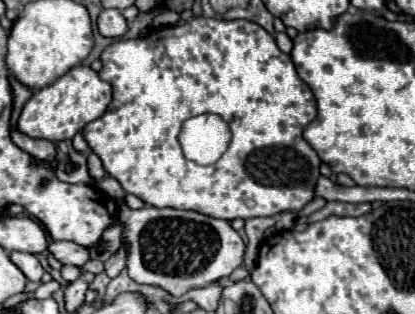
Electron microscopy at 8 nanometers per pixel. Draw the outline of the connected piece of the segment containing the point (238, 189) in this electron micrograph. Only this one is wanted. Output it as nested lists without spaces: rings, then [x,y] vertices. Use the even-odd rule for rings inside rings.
[[[193,17],[191,21],[185,21],[183,25],[175,25],[175,27],[161,27],[159,31],[153,31],[145,37],[137,37],[137,39],[121,39],[111,43],[109,47],[103,49],[101,53],[101,71],[99,77],[107,83],[111,83],[113,87],[113,99],[107,107],[107,111],[103,113],[103,117],[87,123],[83,127],[83,137],[87,141],[87,145],[93,149],[93,153],[99,155],[99,159],[103,161],[105,171],[119,181],[119,185],[125,189],[125,193],[131,193],[139,199],[143,199],[147,205],[153,207],[173,207],[173,209],[191,209],[191,211],[199,211],[203,215],[209,217],[217,217],[217,219],[251,219],[251,217],[273,217],[279,215],[283,211],[301,211],[309,201],[313,201],[315,197],[315,183],[319,177],[319,165],[321,159],[317,157],[317,153],[309,147],[309,143],[303,139],[303,129],[317,117],[317,103],[315,97],[311,93],[311,89],[307,87],[307,83],[303,83],[295,71],[295,65],[291,61],[291,57],[287,53],[283,53],[277,45],[275,39],[257,23],[251,21],[223,21],[223,19],[205,19],[205,17]],[[201,113],[217,113],[223,115],[223,119],[227,119],[231,133],[233,133],[233,141],[227,149],[227,153],[213,165],[207,167],[199,167],[197,163],[191,163],[187,159],[183,159],[183,153],[179,151],[179,127],[183,123],[183,119],[189,119],[191,115],[201,115]]]

